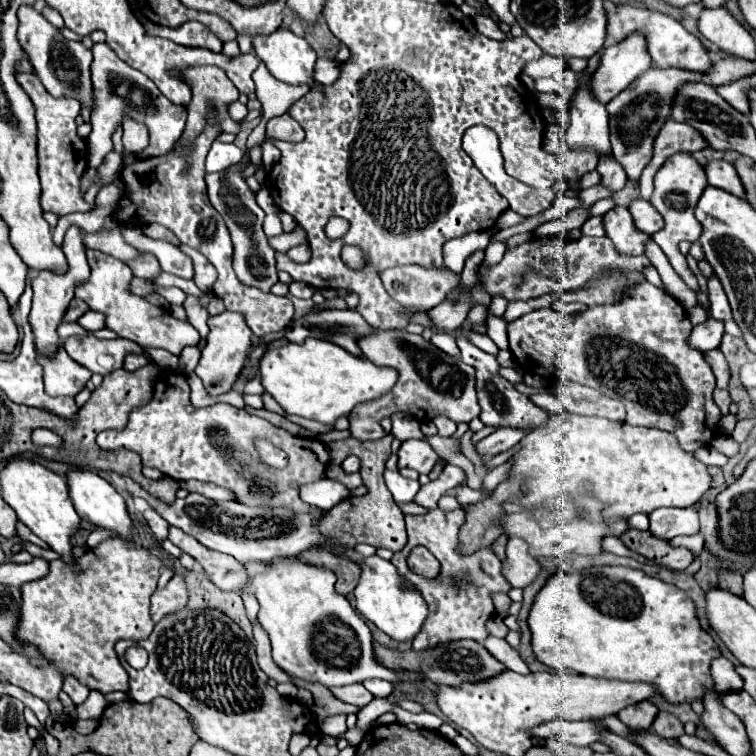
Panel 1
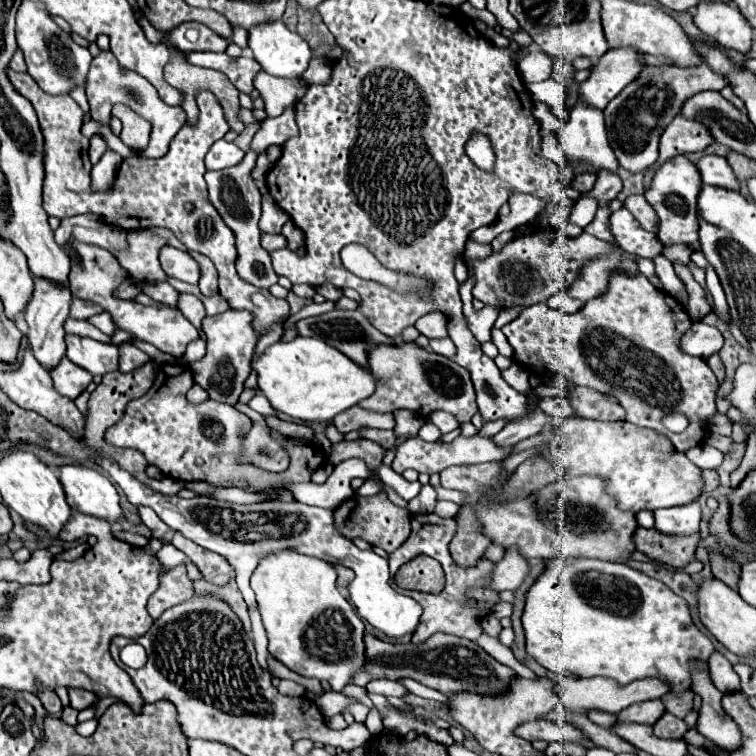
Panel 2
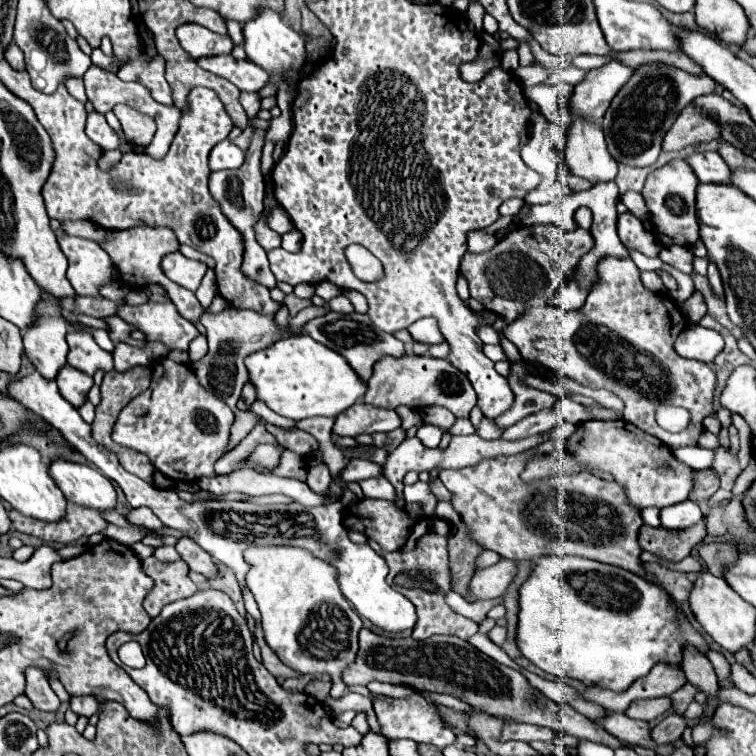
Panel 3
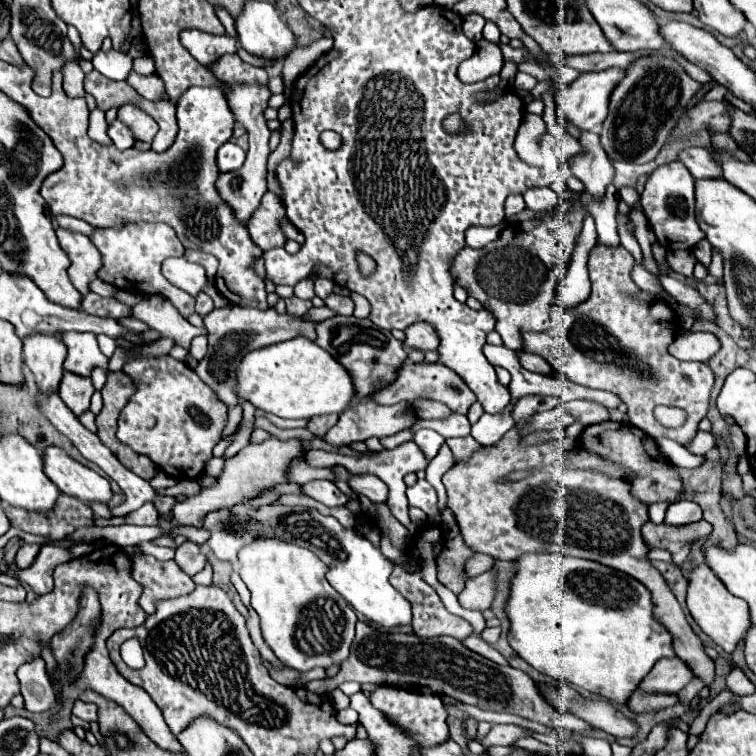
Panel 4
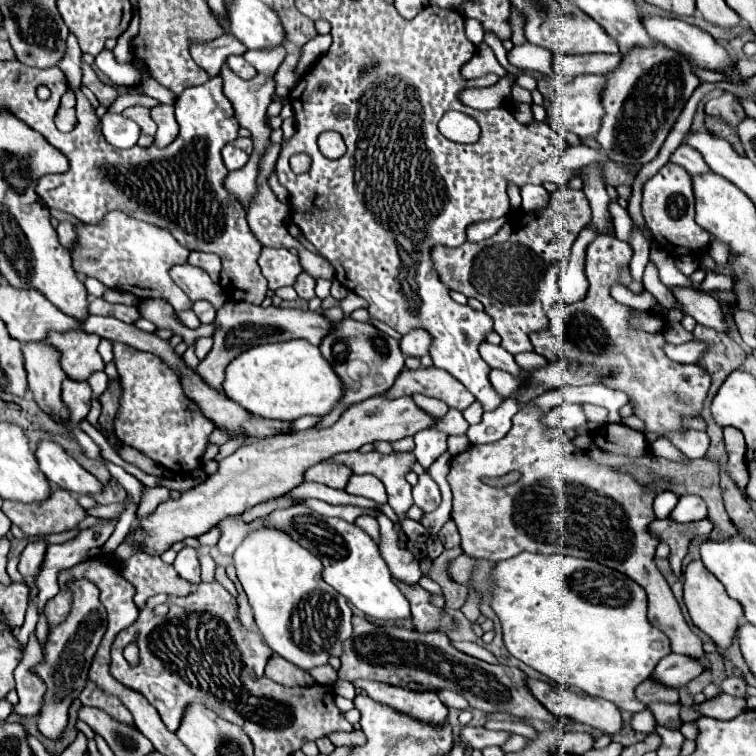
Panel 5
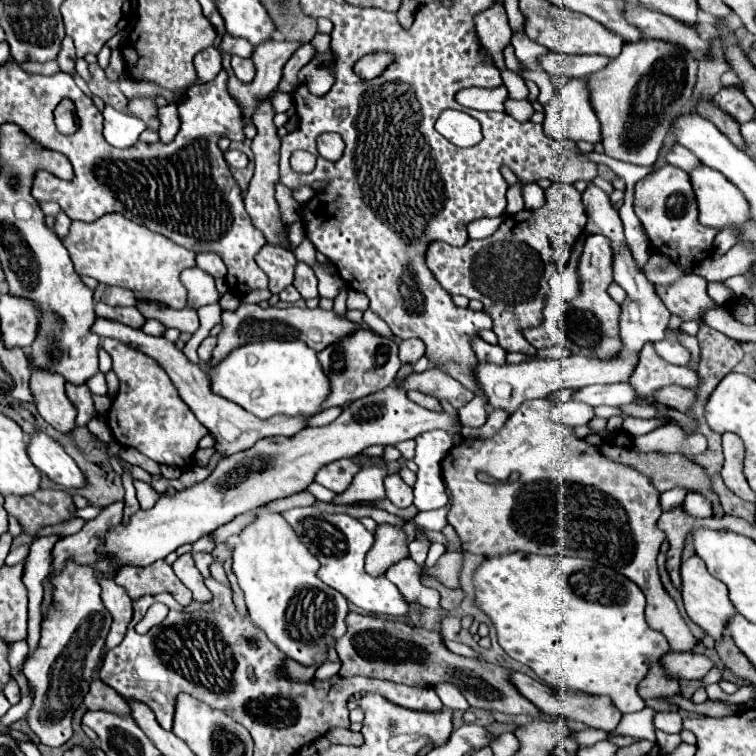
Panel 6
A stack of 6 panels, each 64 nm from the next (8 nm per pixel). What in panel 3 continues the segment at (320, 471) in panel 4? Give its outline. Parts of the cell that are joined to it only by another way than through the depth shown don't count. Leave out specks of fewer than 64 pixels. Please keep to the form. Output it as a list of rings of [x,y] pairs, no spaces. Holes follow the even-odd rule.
[[[284,450],[284,458],[280,460],[280,468],[276,468],[276,472],[272,472],[272,474],[282,476],[282,478],[294,478],[294,480],[306,482],[308,466],[298,454],[294,454],[290,450]]]

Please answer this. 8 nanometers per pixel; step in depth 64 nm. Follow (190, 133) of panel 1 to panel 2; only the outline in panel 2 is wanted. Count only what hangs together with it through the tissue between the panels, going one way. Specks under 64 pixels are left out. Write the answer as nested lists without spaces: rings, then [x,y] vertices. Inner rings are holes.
[[[172,50],[170,62],[166,64],[164,74],[166,74],[166,82],[168,82],[170,86],[174,86],[176,90],[182,92],[184,98],[182,98],[180,106],[184,108],[188,120],[196,120],[196,102],[194,102],[196,92],[200,92],[200,90],[210,90],[210,92],[214,92],[216,98],[220,100],[220,104],[222,104],[222,108],[224,108],[224,114],[226,114],[226,120],[228,120],[230,128],[232,128],[234,132],[238,132],[238,134],[244,130],[244,122],[240,120],[240,104],[238,104],[238,94],[240,94],[240,92],[238,92],[236,88],[232,88],[232,84],[228,84],[228,78],[226,78],[224,74],[220,74],[220,72],[216,70],[190,64],[190,62],[180,54],[180,50]]]

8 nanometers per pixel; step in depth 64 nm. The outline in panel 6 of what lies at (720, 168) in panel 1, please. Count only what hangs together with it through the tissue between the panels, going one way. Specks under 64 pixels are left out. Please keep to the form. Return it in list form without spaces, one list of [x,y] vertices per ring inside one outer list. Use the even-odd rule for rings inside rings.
[[[674,144],[668,152],[666,152],[666,162],[672,164],[672,166],[678,166],[686,172],[690,172],[692,168],[696,168],[700,162],[696,160],[696,156],[692,156],[692,152],[688,152],[686,148],[682,148],[680,144]]]

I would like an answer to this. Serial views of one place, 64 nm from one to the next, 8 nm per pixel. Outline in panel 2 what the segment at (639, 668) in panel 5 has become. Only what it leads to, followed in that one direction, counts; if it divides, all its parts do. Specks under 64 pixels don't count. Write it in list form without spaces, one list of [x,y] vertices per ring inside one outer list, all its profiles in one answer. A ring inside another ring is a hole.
[[[590,558],[548,560],[542,574],[526,592],[522,626],[528,656],[532,656],[546,670],[552,670],[560,676],[612,678],[620,686],[648,676],[664,676],[666,680],[676,682],[676,692],[688,690],[688,664],[694,658],[708,660],[708,656],[714,652],[710,638],[694,626],[686,600],[676,596],[666,584],[626,564]]]

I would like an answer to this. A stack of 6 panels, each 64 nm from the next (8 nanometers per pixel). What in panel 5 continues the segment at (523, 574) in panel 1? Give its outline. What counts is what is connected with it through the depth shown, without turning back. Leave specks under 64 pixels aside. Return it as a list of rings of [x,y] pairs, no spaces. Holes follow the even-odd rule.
[[[470,592],[466,604],[462,606],[462,612],[464,612],[464,616],[468,618],[468,622],[476,622],[476,620],[478,620],[478,616],[480,616],[478,606],[480,606],[480,598],[478,598],[478,594]]]

